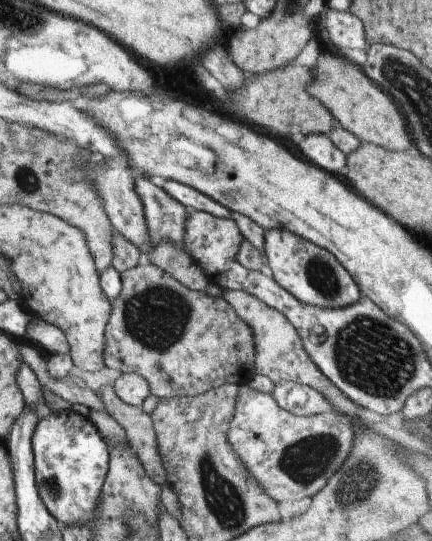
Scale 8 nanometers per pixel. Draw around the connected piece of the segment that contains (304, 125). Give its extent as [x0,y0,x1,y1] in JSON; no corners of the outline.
[206,35,337,143]

